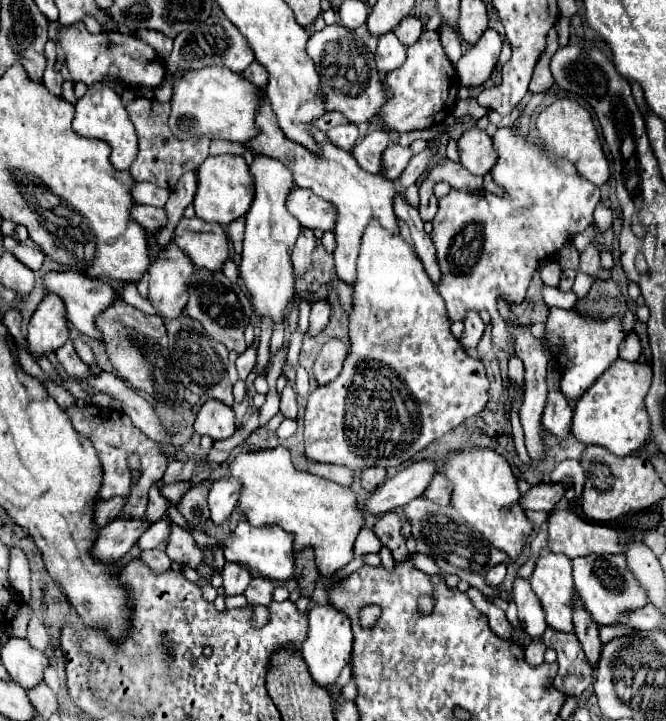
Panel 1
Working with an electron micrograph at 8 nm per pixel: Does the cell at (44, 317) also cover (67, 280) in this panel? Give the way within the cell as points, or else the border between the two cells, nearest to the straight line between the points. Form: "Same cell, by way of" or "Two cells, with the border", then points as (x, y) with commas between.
Two cells, with the border (45, 296), (54, 294), (57, 295), (64, 302), (65, 316), (66, 319), (69, 321), (70, 327)

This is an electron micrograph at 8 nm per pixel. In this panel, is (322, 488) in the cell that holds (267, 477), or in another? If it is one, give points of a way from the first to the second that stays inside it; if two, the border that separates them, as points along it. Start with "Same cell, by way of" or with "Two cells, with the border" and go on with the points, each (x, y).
Same cell, by way of (294, 482)

